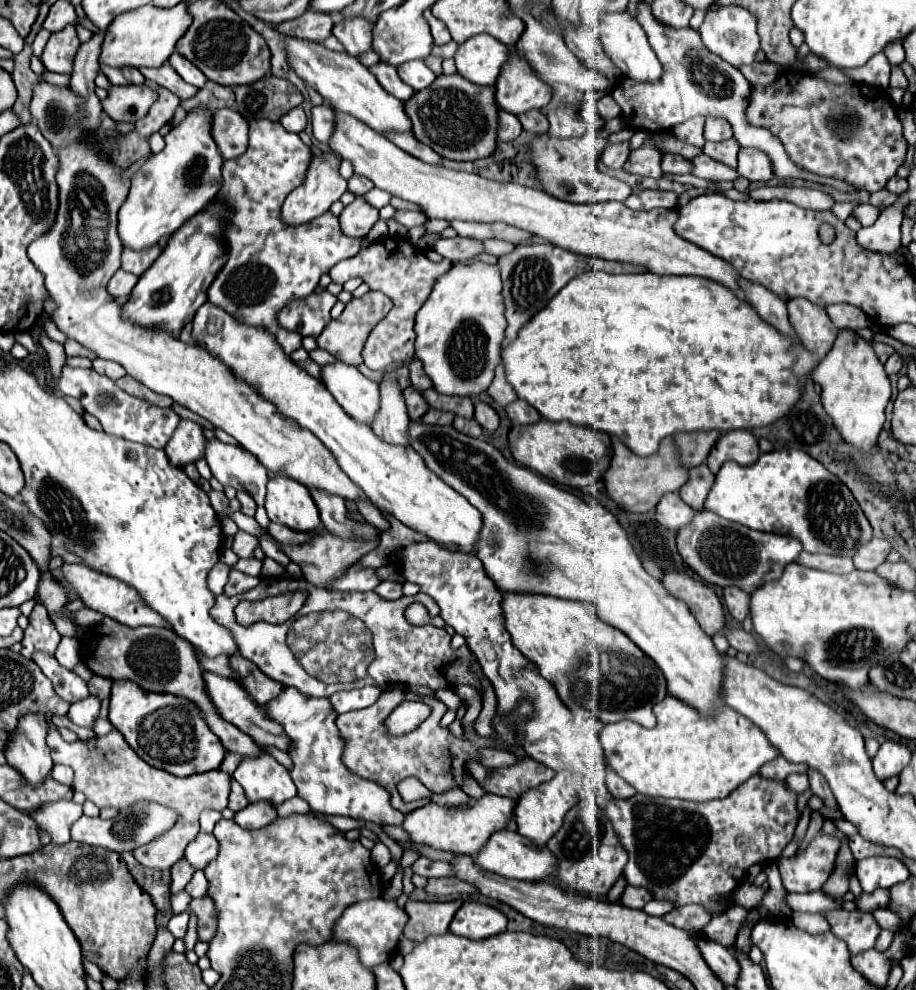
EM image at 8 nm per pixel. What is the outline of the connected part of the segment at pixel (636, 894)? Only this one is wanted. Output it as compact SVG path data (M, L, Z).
M627 885L621 895L621 903L631 909L643 909L643 905L651 899L653 899L653 893L647 891L647 887L635 887L635 885Z

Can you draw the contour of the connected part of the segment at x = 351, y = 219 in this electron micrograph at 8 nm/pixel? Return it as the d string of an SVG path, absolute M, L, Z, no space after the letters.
M355 197L355 201L349 203L339 215L341 231L349 237L365 237L375 221L379 221L379 211L363 197Z

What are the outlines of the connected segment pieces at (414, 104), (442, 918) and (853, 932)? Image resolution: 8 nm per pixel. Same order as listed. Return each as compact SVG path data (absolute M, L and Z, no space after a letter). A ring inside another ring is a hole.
M439 75L435 83L427 89L417 91L407 103L405 111L413 121L413 135L437 151L443 159L453 161L477 161L489 157L497 147L497 121L499 121L499 105L495 101L495 87L473 85L461 75Z
M461 899L447 901L447 903L421 903L421 901L407 901L405 911L409 921L403 929L403 935L415 943L421 943L429 935L441 935L449 931L449 923L457 909L461 907Z
M835 909L821 913L829 925L831 931L845 939L849 945L849 953L861 953L867 951L875 945L877 935L881 933L879 923L873 919L871 913L861 913L861 911L845 911L845 909Z

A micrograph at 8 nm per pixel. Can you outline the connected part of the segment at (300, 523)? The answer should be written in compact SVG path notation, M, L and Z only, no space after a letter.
M269 479L265 509L273 523L287 525L295 531L313 531L321 527L319 511L309 489L293 479Z

